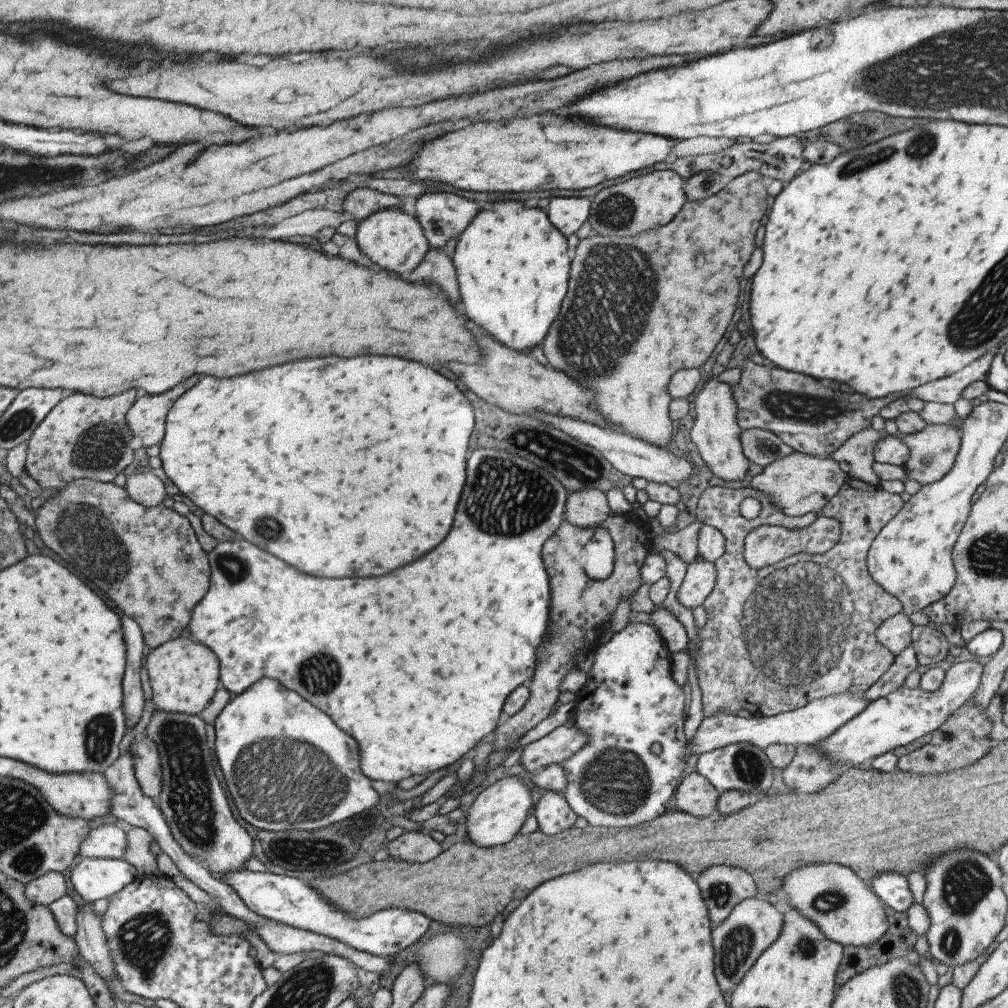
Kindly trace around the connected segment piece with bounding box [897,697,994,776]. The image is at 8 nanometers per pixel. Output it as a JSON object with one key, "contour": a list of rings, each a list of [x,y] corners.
{"contour":[[[970,697],[956,711],[950,713],[945,721],[932,732],[931,741],[917,751],[900,757],[897,768],[900,771],[916,775],[938,775],[977,763],[991,751],[994,742],[991,740],[993,724],[987,713],[987,708],[979,707]]]}

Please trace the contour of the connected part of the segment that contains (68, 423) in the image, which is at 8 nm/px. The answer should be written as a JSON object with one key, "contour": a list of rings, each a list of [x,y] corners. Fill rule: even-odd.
{"contour":[[[128,390],[112,398],[94,398],[78,392],[70,394],[68,398],[58,402],[58,406],[35,428],[29,438],[24,470],[38,482],[41,488],[58,490],[76,479],[112,483],[120,472],[124,473],[124,469],[134,462],[135,450],[141,447],[141,440],[134,436],[126,422],[126,413],[130,410],[130,404],[134,404],[134,400],[136,400],[136,390]]]}

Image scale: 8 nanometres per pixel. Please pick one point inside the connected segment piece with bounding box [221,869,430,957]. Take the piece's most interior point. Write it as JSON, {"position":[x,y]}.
{"position":[291,901]}

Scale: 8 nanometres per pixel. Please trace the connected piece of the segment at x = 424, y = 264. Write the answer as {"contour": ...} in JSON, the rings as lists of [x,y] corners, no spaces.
{"contour":[[[429,246],[423,261],[414,268],[410,274],[405,275],[408,280],[430,280],[440,284],[440,288],[444,288],[444,292],[450,296],[450,300],[454,302],[454,306],[462,312],[464,304],[460,298],[460,290],[458,290],[458,282],[456,282],[456,270],[452,264],[451,258],[443,249],[435,249]]]}

